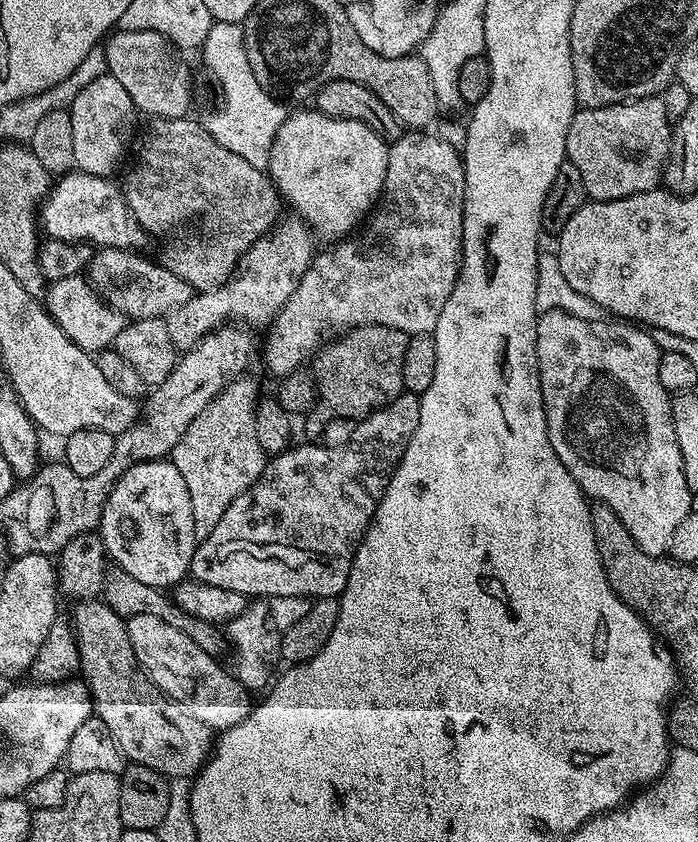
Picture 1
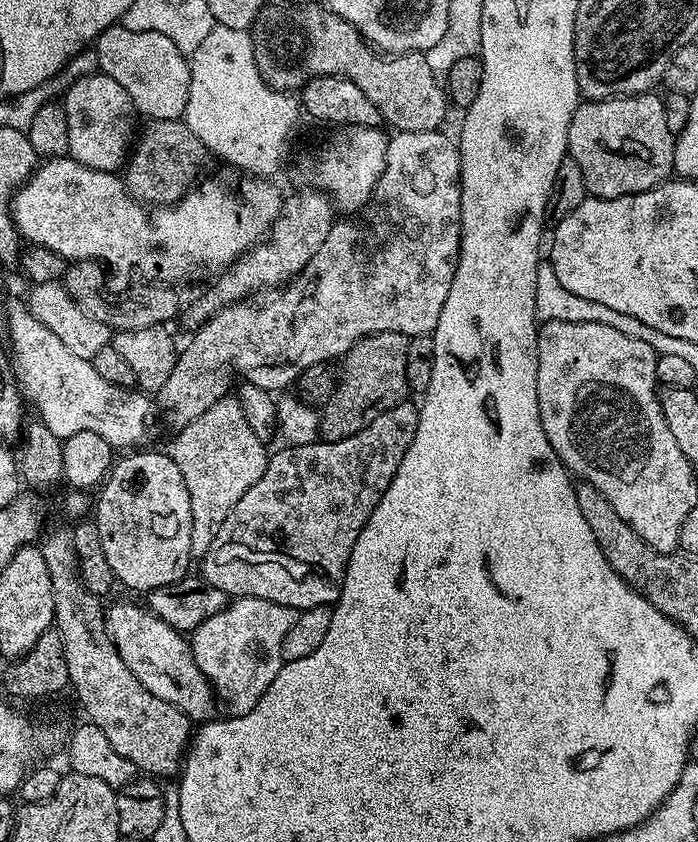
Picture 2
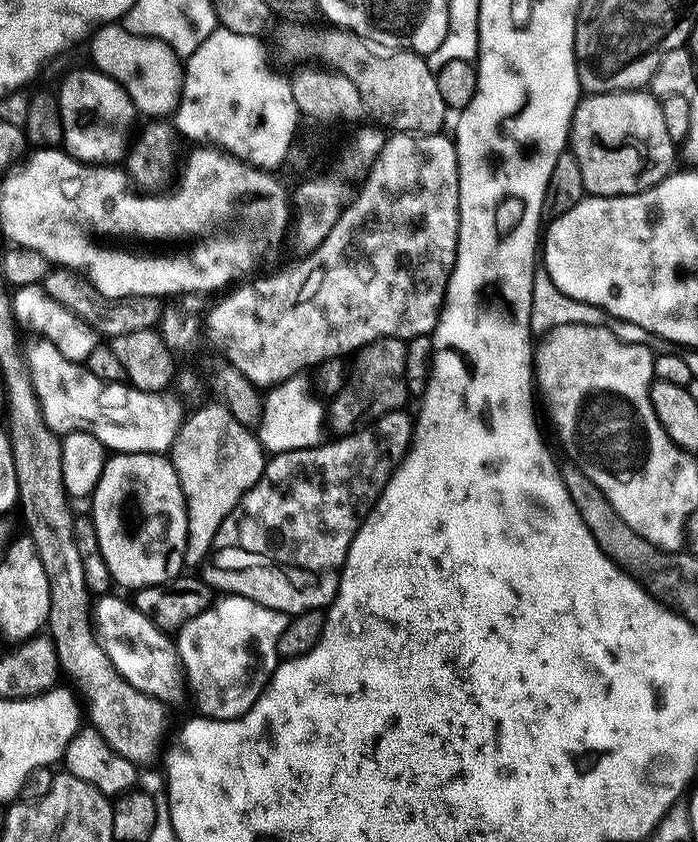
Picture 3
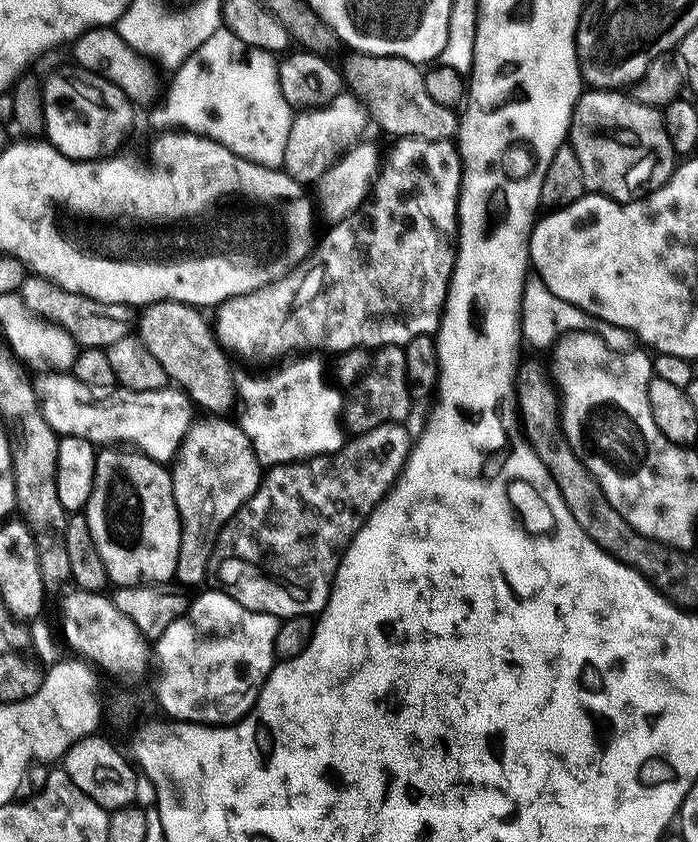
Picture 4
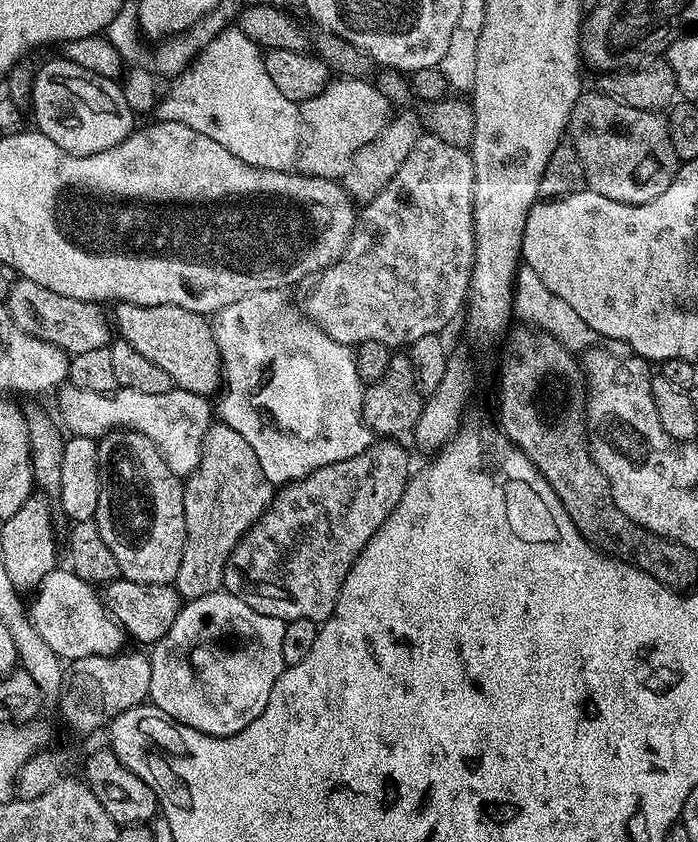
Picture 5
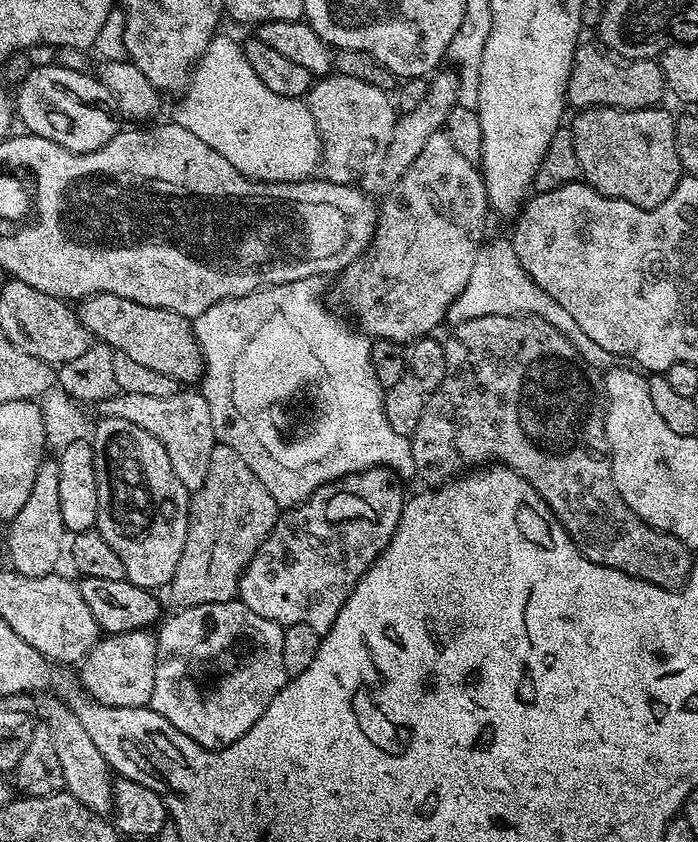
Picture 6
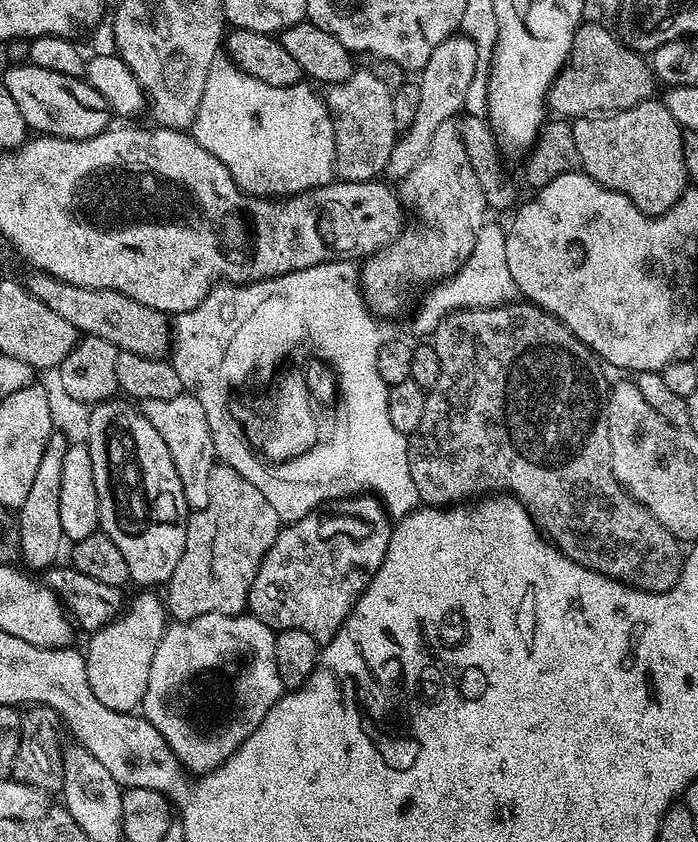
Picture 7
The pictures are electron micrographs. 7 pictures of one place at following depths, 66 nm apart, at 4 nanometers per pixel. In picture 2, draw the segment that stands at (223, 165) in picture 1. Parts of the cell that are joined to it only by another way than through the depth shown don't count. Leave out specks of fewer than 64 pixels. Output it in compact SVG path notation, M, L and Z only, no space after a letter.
M149 119L145 124L126 162L125 187L129 195L146 206L167 206L179 201L188 191L206 149L183 121Z

